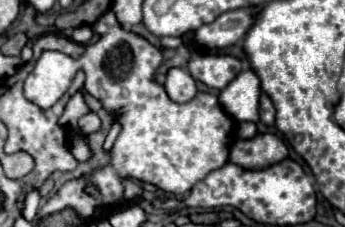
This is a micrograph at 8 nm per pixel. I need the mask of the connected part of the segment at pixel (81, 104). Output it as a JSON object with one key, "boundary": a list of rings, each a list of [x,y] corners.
{"boundary":[[[80,88],[72,98],[70,98],[70,102],[68,102],[68,106],[66,106],[66,110],[64,110],[64,116],[60,118],[60,124],[78,124],[78,120],[84,116],[84,114],[88,114],[90,112],[90,108],[88,108],[88,104],[86,104],[86,100],[84,100],[84,88]]]}

